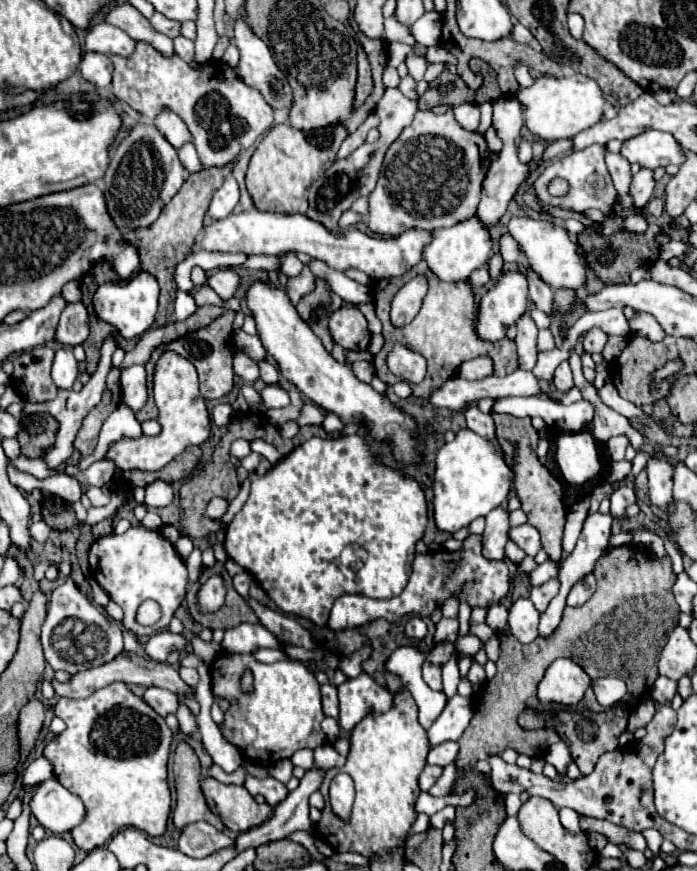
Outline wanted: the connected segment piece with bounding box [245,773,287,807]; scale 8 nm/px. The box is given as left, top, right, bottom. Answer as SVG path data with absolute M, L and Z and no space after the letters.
M247 773L245 777L245 789L251 793L251 795L263 795L265 801L275 807L279 801L285 799L287 795L287 787L283 783L279 783L277 779L273 777L265 777L265 779L259 779L259 777L253 777Z

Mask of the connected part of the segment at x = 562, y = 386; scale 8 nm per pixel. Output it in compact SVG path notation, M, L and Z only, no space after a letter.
M561 361L559 367L555 369L555 375L553 375L553 385L559 389L559 391L569 391L573 387L573 379L571 379L571 369L569 369L569 363L567 361Z

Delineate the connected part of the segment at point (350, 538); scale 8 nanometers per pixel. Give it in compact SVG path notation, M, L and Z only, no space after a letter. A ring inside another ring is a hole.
M359 435L341 439L311 437L283 457L267 475L257 477L251 473L249 499L227 525L223 547L233 561L257 577L257 583L281 611L311 619L315 625L323 627L333 603L343 593L361 593L374 599L389 599L401 594L409 581L415 543L423 537L428 523L427 510L419 483L403 477L399 471L379 465ZM351 543L359 543L369 555L359 573L339 561L339 553Z

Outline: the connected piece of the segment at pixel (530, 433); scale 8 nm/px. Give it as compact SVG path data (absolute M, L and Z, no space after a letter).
M491 413L493 421L495 421L495 429L497 429L497 443L501 447L501 451L505 453L505 461L507 465L513 469L515 473L515 489L517 495L521 499L521 509L527 513L529 517L529 525L537 527L541 533L541 543L543 549L547 551L549 559L559 561L563 557L561 551L561 537L563 537L563 525L565 525L565 507L563 507L563 491L559 481L549 473L547 467L543 467L537 459L537 441L539 435L531 425L531 419L519 419L519 417L509 417L503 413Z

